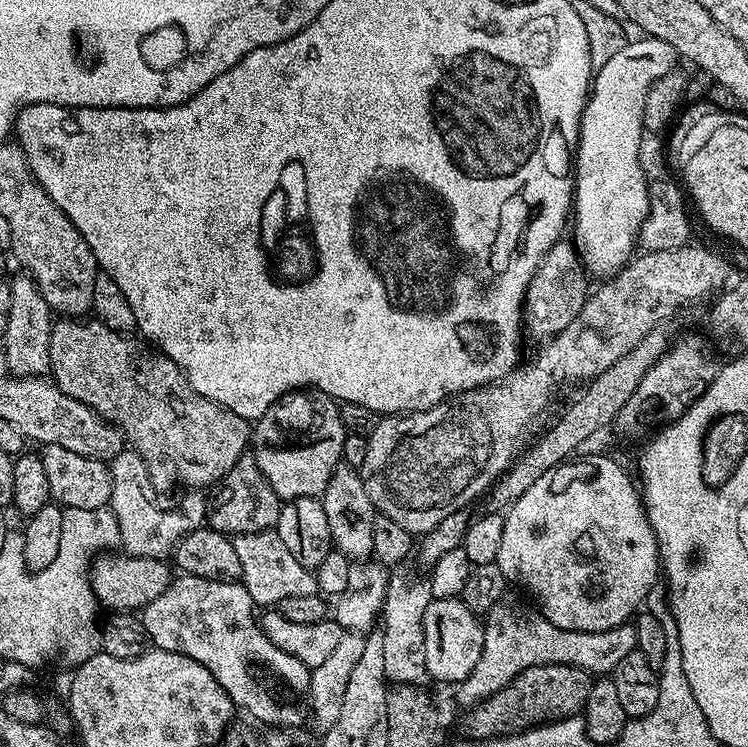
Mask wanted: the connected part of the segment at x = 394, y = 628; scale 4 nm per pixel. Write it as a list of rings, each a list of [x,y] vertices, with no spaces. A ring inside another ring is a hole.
[[[393,575],[388,581],[388,592],[384,595],[384,606],[378,617],[378,630],[382,634],[386,677],[393,685],[423,685],[429,679],[426,670],[426,634],[424,619],[426,606],[432,601],[430,586],[423,579],[411,580],[408,576]]]

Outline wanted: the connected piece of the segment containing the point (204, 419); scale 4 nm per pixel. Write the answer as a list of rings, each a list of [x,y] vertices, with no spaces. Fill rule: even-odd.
[[[95,318],[57,319],[50,334],[51,375],[70,398],[88,404],[102,419],[120,429],[131,451],[137,452],[142,462],[146,462],[153,488],[163,490],[180,483],[188,490],[204,490],[207,484],[219,485],[234,462],[249,451],[252,439],[249,421],[234,414],[234,410],[226,410],[226,406],[198,394],[171,358],[140,344],[135,344],[125,333],[110,330]]]

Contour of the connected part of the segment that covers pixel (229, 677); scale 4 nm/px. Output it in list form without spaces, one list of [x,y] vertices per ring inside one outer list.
[[[177,575],[170,587],[142,609],[142,619],[155,647],[194,658],[194,662],[206,666],[233,705],[245,708],[253,721],[261,720],[284,730],[300,728],[304,720],[306,724],[310,716],[306,697],[312,673],[298,658],[278,650],[266,638],[243,583]]]

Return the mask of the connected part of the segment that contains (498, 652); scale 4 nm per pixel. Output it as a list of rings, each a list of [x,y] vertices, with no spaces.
[[[510,600],[495,604],[483,617],[482,658],[478,658],[478,666],[474,666],[474,670],[470,670],[463,682],[454,688],[456,700],[463,706],[478,704],[490,694],[502,690],[530,666],[569,664],[593,674],[610,674],[618,662],[626,658],[626,654],[637,651],[635,630],[631,623],[601,632],[562,630],[535,607],[527,608],[516,600]]]

